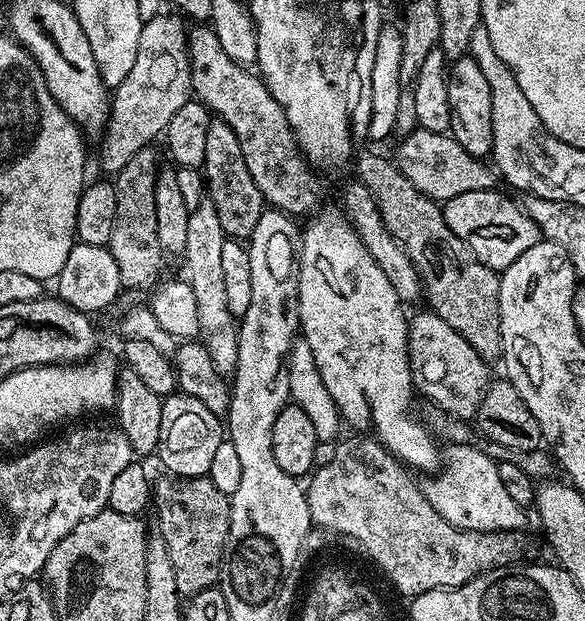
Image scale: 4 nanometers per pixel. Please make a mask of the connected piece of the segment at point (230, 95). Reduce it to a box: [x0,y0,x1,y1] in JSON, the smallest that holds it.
[188,27,319,218]

